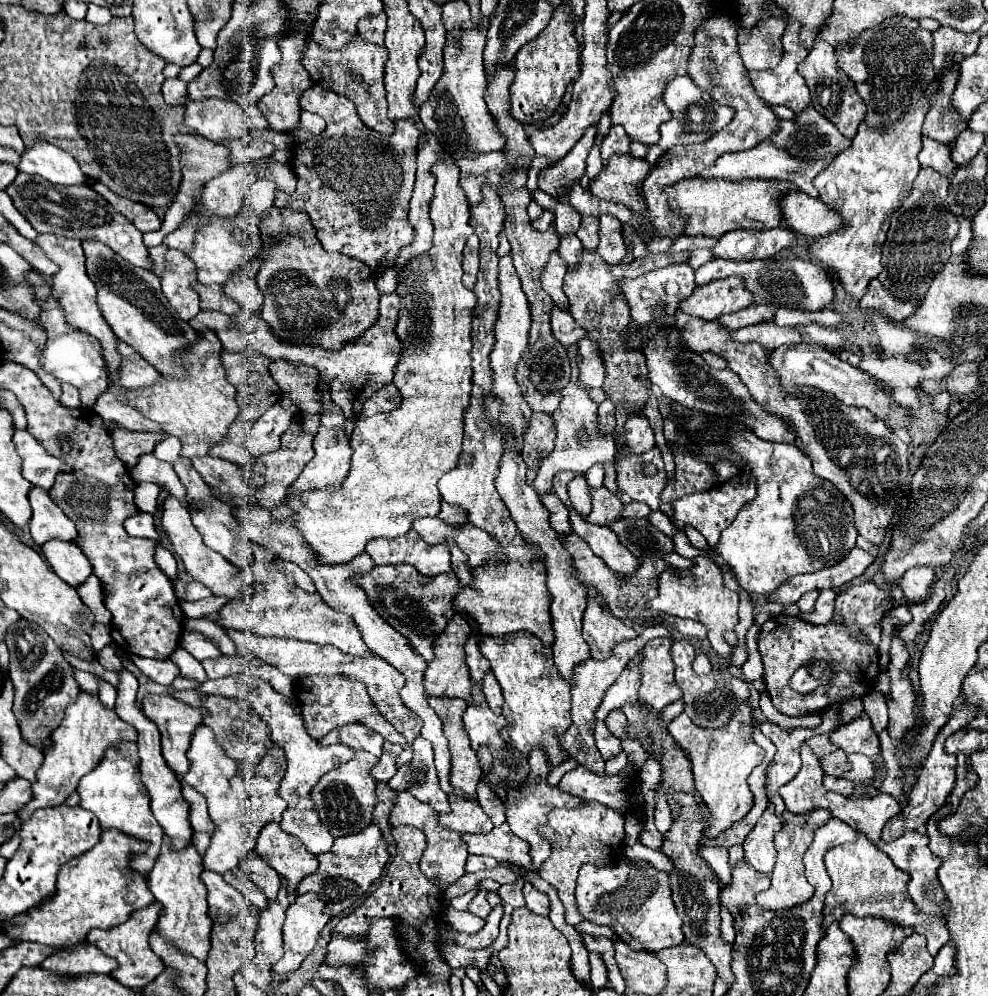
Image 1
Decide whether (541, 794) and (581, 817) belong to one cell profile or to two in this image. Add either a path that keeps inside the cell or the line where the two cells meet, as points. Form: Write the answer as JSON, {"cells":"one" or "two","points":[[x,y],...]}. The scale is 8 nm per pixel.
{"cells":"two","points":[[552,846],[550,840],[545,838],[542,831],[543,825],[547,824],[548,814],[555,809],[576,809],[583,806],[583,802]]}

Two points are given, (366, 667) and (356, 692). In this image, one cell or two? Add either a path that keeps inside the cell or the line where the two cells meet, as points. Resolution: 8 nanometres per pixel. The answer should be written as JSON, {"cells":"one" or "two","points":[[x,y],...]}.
{"cells":"two","points":[[295,679],[311,675],[342,675],[346,678],[362,682],[366,686],[371,701],[376,705],[380,714],[398,732],[404,734],[408,746]]}

